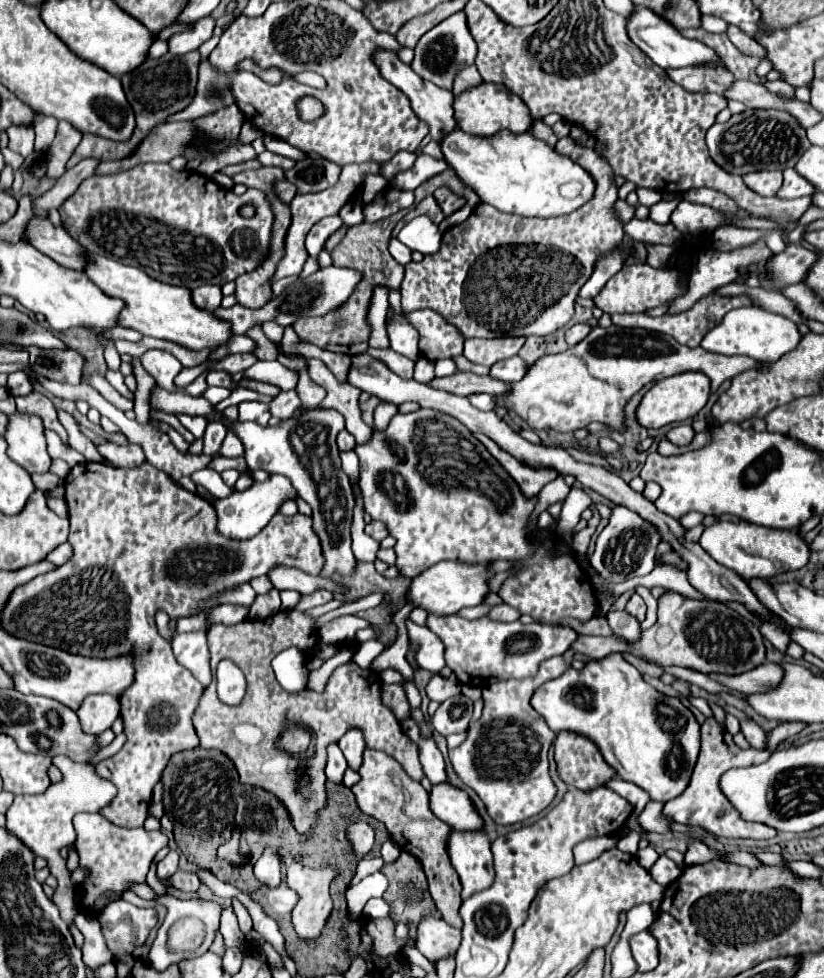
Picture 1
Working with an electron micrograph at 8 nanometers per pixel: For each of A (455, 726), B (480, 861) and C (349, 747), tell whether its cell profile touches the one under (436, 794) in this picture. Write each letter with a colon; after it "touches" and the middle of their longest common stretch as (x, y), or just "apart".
A: apart
B: touches (466, 830)
C: apart

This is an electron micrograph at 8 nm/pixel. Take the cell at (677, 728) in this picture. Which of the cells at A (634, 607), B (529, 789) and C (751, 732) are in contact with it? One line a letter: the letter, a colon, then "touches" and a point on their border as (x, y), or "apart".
A: apart
B: touches (536, 709)
C: apart

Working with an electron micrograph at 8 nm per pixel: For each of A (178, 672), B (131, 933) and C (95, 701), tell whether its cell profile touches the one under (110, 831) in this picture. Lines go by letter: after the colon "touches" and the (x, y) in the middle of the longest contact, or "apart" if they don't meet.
A: touches (117, 824)
B: touches (104, 908)
C: apart

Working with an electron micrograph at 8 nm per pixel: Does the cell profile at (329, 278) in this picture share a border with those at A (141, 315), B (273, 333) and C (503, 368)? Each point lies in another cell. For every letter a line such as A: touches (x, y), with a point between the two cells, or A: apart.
A: touches (225, 320)
B: touches (274, 322)
C: apart

